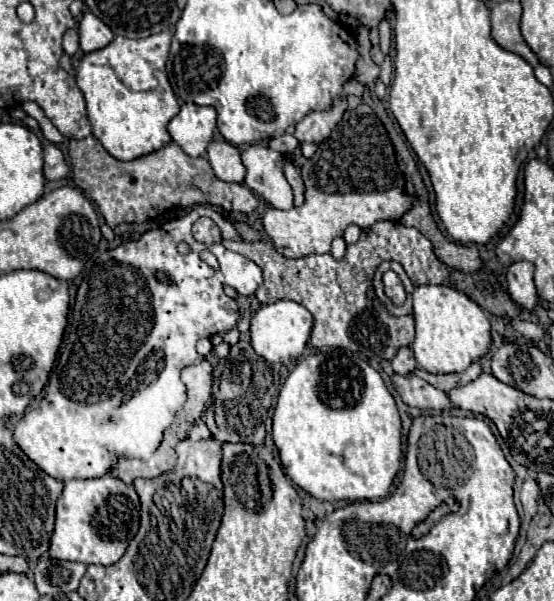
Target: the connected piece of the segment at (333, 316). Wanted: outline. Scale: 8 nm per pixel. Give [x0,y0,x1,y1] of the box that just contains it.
[226,220,454,364]

